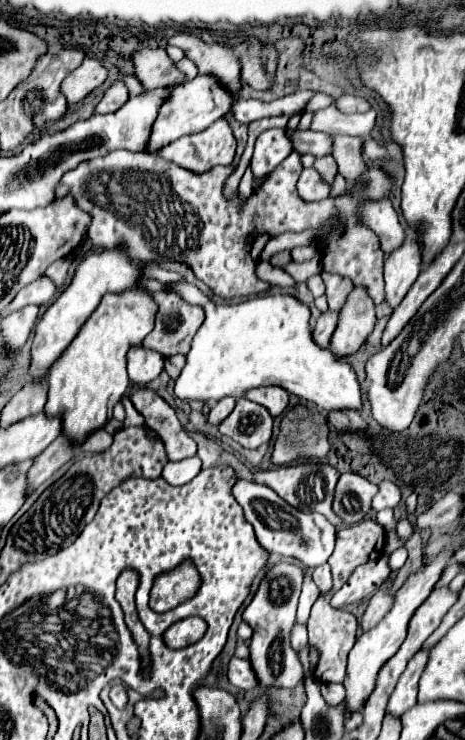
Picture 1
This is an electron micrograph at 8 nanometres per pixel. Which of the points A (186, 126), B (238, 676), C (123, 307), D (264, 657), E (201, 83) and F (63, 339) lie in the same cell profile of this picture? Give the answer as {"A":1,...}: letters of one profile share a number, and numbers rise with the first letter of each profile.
{"A":1,"B":2,"C":3,"D":4,"E":1,"F":5}

